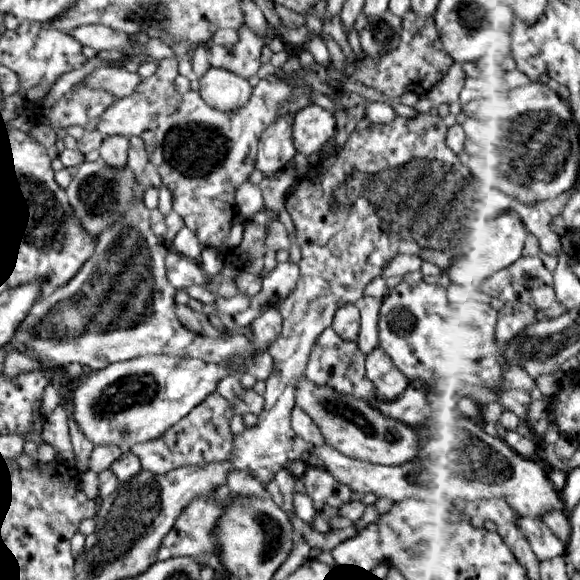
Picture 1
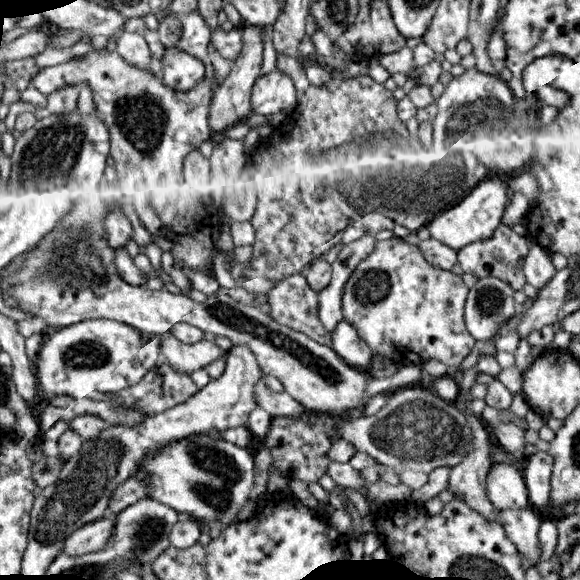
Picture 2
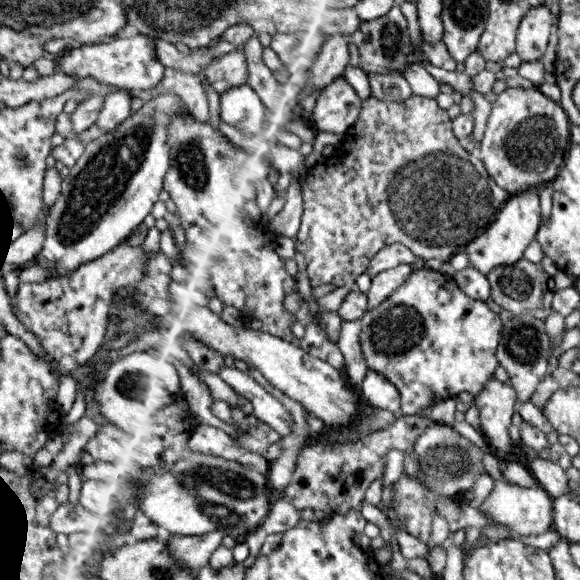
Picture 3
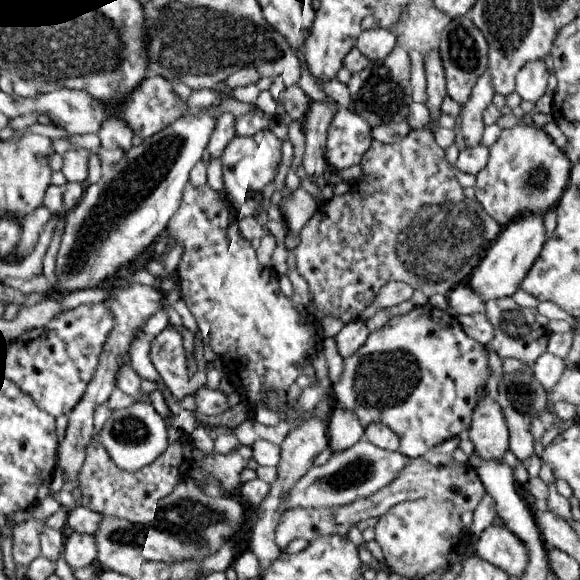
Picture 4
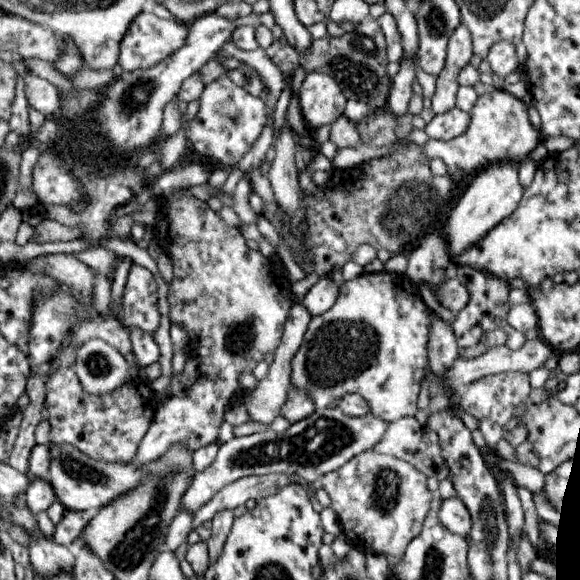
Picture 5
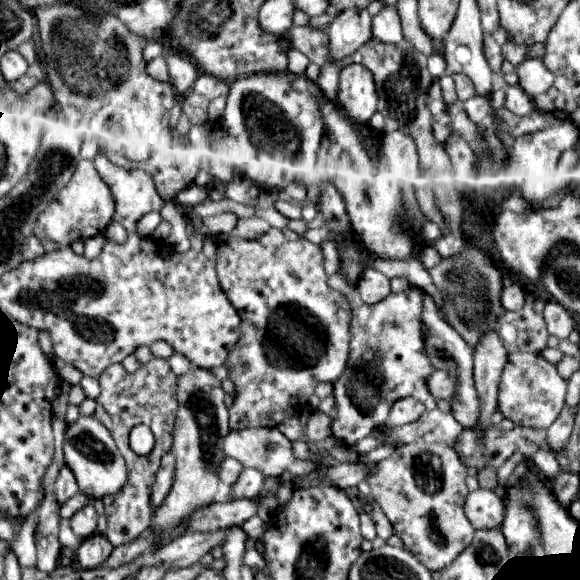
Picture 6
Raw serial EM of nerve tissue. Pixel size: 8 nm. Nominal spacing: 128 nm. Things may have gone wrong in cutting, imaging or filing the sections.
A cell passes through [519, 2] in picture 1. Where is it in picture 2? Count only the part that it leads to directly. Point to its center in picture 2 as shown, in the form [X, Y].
[485, 2]

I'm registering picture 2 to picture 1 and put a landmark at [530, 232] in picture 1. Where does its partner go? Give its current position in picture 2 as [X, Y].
[502, 207]

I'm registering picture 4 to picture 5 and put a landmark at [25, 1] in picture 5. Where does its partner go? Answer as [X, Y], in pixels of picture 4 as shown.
[44, 70]

